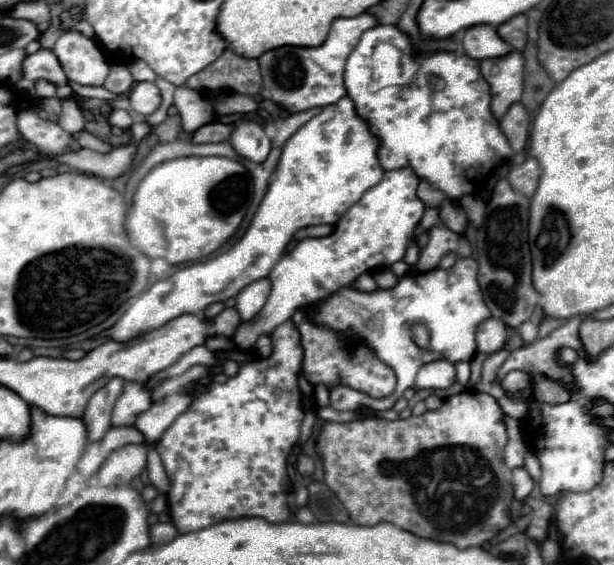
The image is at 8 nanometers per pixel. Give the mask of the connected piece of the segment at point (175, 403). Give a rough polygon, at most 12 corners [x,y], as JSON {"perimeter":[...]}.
{"perimeter":[[188,392],[166,396],[134,422],[146,444],[190,406]]}

